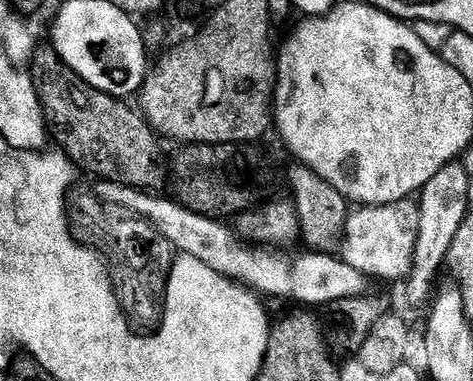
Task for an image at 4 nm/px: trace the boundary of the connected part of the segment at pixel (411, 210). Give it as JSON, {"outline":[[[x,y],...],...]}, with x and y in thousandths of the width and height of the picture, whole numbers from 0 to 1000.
{"outline":[[[869,517],[858,522],[837,522],[827,535],[757,541],[744,551],[742,575],[751,575],[751,585],[742,585],[736,598],[734,630],[721,643],[721,677],[742,701],[751,701],[767,724],[814,738],[858,735],[871,706],[875,685],[875,659],[879,648],[879,627],[884,622],[884,601],[888,585],[888,535]]]}

